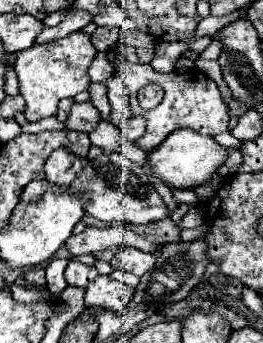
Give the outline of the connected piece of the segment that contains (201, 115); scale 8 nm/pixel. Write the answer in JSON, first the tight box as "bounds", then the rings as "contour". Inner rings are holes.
{"bounds":[106,50,230,152],"contour":[[[108,50],[108,52],[106,52],[106,58],[108,58],[108,62],[112,64],[114,74],[116,74],[116,70],[118,70],[118,64],[134,64],[134,66],[128,66],[126,86],[128,86],[128,90],[130,90],[132,114],[134,114],[134,116],[142,116],[142,118],[146,120],[146,132],[144,132],[144,136],[136,142],[140,148],[152,152],[154,148],[158,148],[158,146],[166,140],[166,136],[168,136],[170,132],[174,132],[174,130],[178,130],[178,128],[194,128],[194,130],[198,130],[200,134],[208,134],[208,136],[216,136],[216,134],[222,134],[222,132],[228,130],[228,120],[230,120],[228,108],[226,108],[226,104],[222,102],[222,96],[220,96],[220,90],[218,90],[216,82],[214,82],[212,78],[208,78],[204,72],[200,72],[198,68],[192,68],[192,70],[182,72],[182,74],[178,74],[178,72],[156,74],[150,64],[128,62],[128,60],[120,62],[116,54],[118,54],[116,50]],[[150,82],[160,84],[166,94],[164,94],[164,100],[160,102],[158,108],[154,108],[154,110],[142,110],[142,108],[138,106],[136,92],[138,92],[142,86],[150,84]]]}

